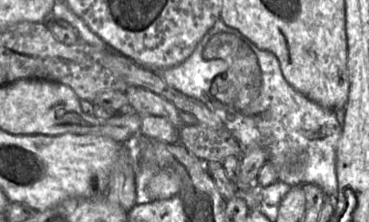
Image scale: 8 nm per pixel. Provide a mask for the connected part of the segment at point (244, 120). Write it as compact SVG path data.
M219 18L187 59L157 73L168 86L203 102L244 149L252 145L263 147L267 151L267 162L275 168L279 182L290 186L314 184L323 190L326 197L336 195L336 151L342 135L345 108L330 110L297 92L284 78L273 53L257 48L238 30L228 27Z

